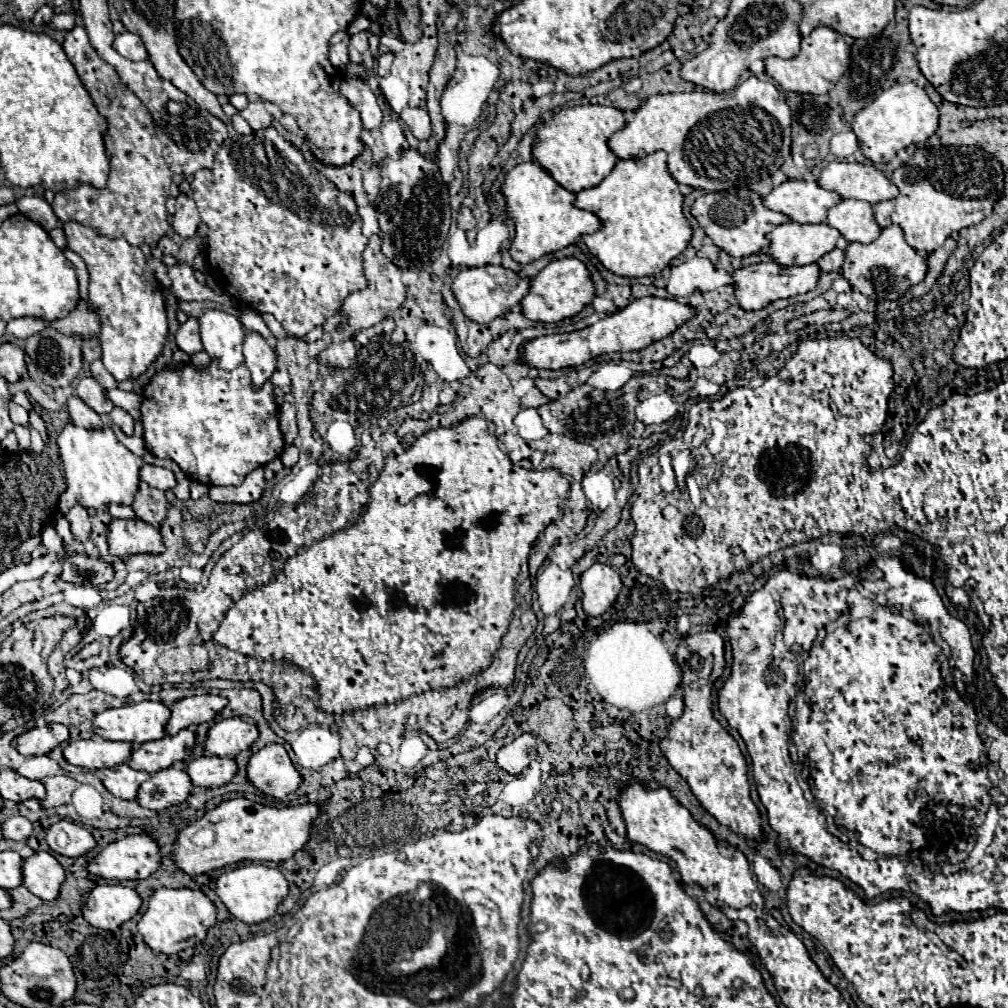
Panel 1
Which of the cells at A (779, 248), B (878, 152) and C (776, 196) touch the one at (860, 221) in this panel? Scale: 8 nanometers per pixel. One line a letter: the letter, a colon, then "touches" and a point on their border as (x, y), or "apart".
A: touches (834, 227)
B: apart
C: touches (830, 208)

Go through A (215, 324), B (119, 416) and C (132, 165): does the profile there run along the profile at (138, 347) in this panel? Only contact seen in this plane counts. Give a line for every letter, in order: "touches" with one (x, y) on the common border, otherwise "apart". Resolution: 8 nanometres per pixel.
A: apart
B: apart
C: touches (102, 234)

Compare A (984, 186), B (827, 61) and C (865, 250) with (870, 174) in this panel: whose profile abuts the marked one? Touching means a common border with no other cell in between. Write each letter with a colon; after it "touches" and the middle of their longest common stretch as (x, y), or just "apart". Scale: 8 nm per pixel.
A: touches (890, 198)
B: apart
C: apart

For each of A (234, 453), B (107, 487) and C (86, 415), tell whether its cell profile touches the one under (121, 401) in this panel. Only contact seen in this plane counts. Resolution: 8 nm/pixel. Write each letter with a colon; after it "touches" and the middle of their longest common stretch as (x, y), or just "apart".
A: touches (140, 407)
B: apart
C: apart

